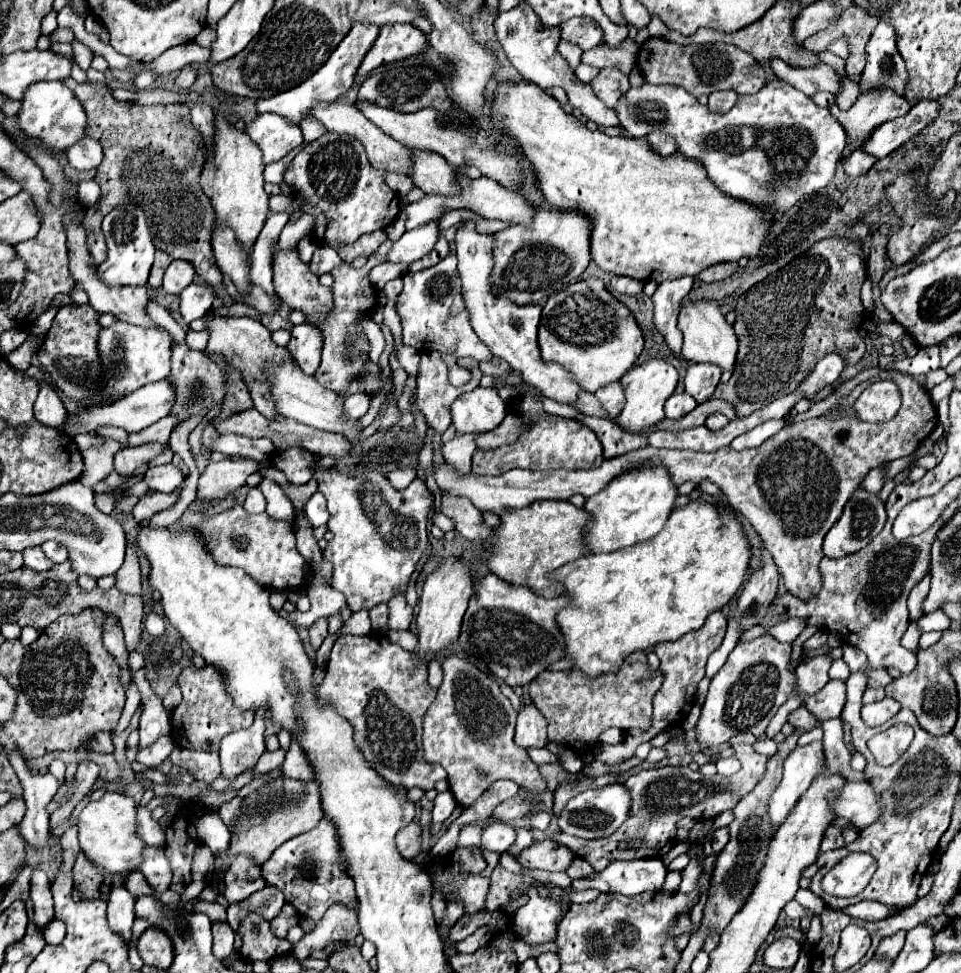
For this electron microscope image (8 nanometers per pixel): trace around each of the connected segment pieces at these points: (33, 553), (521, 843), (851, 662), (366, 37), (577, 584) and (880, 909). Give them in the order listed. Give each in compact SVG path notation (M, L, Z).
M39 546L23 550L23 558L25 558L25 566L31 568L31 570L45 572L45 570L51 570L53 568L53 562L43 554L43 550Z
M521 828L521 830L517 830L517 840L515 840L515 846L513 846L509 852L515 856L515 854L519 854L519 850L523 850L523 848L531 846L531 842L533 842L531 830L527 830L527 828Z
M843 644L841 648L843 648L843 660L847 662L847 666L849 666L851 672L857 672L857 670L865 668L863 662L866 661L866 656L861 650L855 646L849 646L849 644Z
M355 24L351 28L351 32L343 38L343 42L339 44L339 48L331 54L331 58L325 62L325 66L321 66L311 78L307 78L307 82L301 82L299 86L283 92L283 94L275 94L271 98L263 98L255 102L255 110L257 114L265 114L265 112L273 112L283 116L285 120L289 120L291 124L299 124L303 118L307 118L311 114L311 110L319 104L327 104L327 102L335 102L337 98L341 98L351 86L353 86L353 78L355 72L359 68L359 64L363 62L367 50L371 48L371 44L375 42L379 34L377 26L361 26Z
M689 502L671 512L667 524L655 538L609 554L587 554L557 568L549 578L561 582L569 596L569 604L555 616L567 650L563 658L573 660L573 668L587 676L609 674L617 672L631 652L647 650L659 642L677 640L683 634L697 630L711 612L721 610L735 596L745 580L749 558L749 542L731 508L729 512L725 510L719 514L711 504Z
M862 900L854 905L843 908L843 912L853 918L866 921L879 921L897 913L897 911L891 910L873 900Z

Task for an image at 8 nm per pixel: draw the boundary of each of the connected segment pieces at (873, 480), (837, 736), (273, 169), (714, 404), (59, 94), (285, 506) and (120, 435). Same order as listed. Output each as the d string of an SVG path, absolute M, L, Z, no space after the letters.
M879 466L875 470L871 470L871 474L867 474L867 478L863 480L863 490L869 494L877 494L883 488L883 468Z
M825 720L823 724L823 748L825 750L827 766L831 773L842 774L849 782L857 780L863 782L865 774L863 772L855 772L849 762L851 762L851 752L845 746L845 742L841 740L841 720Z
M295 152L287 154L287 158L283 158L283 160L275 162L275 164L271 164L271 166L265 166L265 182L279 184L279 182L283 180L283 172L285 172L287 164L293 160L293 156L295 156Z
M707 400L707 402L699 404L691 414L675 420L675 422L671 422L671 420L665 418L661 424L653 426L651 432L653 430L685 430L685 428L693 428L693 426L703 426L705 420L711 414L715 414L715 412L725 414L729 420L735 420L737 418L737 412L735 412L735 408L733 408L731 402L725 402L725 400Z
M35 82L35 86L29 86L23 94L21 110L17 116L21 132L55 154L65 152L69 146L85 138L85 110L77 96L65 86L65 82Z
M263 480L259 484L263 496L267 498L267 514L271 514L273 518L285 518L285 520L293 520L295 518L295 508L289 500L289 496L281 490L281 486L277 486L271 480Z
M107 428L107 430L98 430L97 434L103 437L110 437L120 442L123 447L127 447L128 433L121 428Z

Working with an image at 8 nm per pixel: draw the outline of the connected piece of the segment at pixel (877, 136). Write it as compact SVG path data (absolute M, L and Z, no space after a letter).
M919 100L905 116L885 122L885 126L879 126L881 130L877 128L871 134L871 138L863 144L863 150L877 158L889 156L893 150L907 144L915 134L927 128L937 118L939 108L941 106L937 100Z

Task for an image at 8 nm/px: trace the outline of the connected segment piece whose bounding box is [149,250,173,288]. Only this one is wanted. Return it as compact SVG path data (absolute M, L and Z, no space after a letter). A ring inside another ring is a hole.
M161 250L155 252L155 262L153 262L153 268L151 268L149 286L153 286L153 288L159 288L161 286L161 278L163 278L163 274L165 274L165 270L167 270L167 266L169 266L171 260L173 258L167 256L165 252L161 252Z

